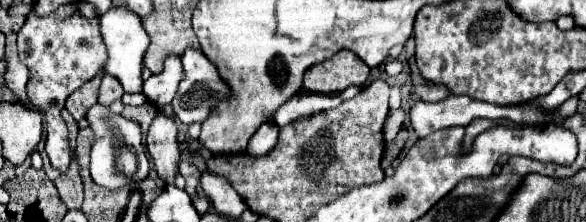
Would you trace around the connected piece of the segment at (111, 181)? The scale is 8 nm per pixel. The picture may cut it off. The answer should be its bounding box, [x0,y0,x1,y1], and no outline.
[86,103,148,189]

